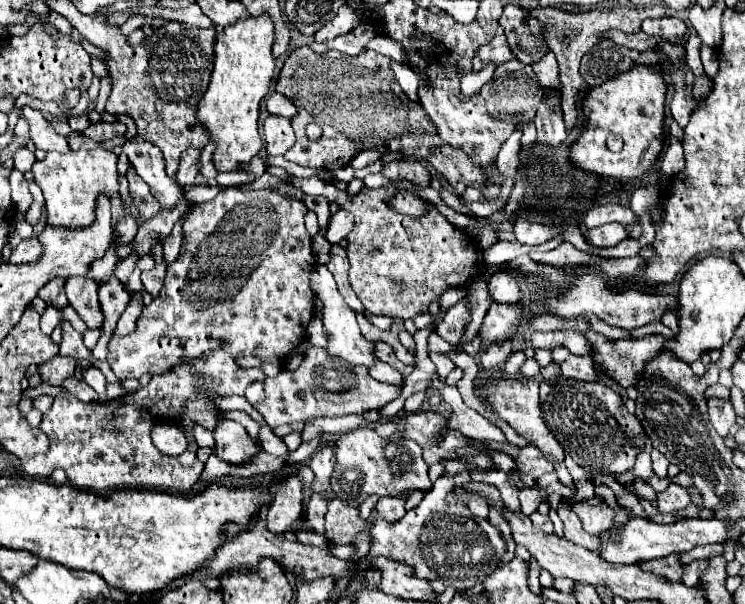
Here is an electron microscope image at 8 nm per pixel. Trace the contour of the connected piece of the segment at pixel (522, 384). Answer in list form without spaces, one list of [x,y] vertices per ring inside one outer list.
[[[528,378],[492,380],[480,390],[480,396],[484,396],[488,400],[488,404],[494,408],[494,412],[500,414],[500,418],[504,418],[520,436],[524,436],[536,448],[540,448],[542,454],[548,458],[548,462],[554,464],[554,462],[562,462],[564,460],[562,446],[558,444],[558,440],[550,432],[548,424],[544,422],[544,414],[540,410],[540,402],[538,402],[538,382],[536,380],[528,380]]]

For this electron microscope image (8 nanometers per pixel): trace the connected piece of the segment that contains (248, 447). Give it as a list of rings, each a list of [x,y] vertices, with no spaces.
[[[220,420],[214,430],[216,454],[220,460],[230,464],[240,464],[246,458],[262,452],[258,438],[252,438],[246,428],[232,420]]]

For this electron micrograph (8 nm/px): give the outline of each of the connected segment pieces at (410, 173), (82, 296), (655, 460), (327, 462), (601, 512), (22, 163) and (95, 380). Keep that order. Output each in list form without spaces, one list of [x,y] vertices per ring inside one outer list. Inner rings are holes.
[[[396,160],[396,162],[388,162],[384,166],[384,174],[398,180],[398,178],[408,178],[412,180],[416,186],[426,188],[428,180],[430,180],[430,172],[418,164],[418,162],[410,162],[410,160]]]
[[[80,276],[68,278],[66,282],[68,302],[90,330],[98,330],[104,324],[104,314],[98,302],[98,286],[98,282]]]
[[[652,450],[652,464],[654,464],[654,472],[660,476],[660,478],[666,478],[668,476],[668,460],[664,454],[660,454],[658,450]]]
[[[328,442],[322,450],[318,450],[314,456],[312,456],[312,460],[310,460],[310,468],[314,470],[314,474],[316,474],[316,480],[314,480],[314,484],[312,484],[312,488],[316,490],[316,492],[324,492],[330,500],[334,498],[332,494],[330,494],[330,474],[332,474],[332,466],[334,466],[334,446],[332,446],[332,442]]]
[[[600,496],[574,502],[572,510],[578,514],[588,534],[600,536],[602,532],[610,530],[610,526],[614,526],[614,508],[608,508]]]
[[[26,152],[26,154],[16,154],[16,156],[14,156],[14,164],[16,164],[16,168],[18,168],[20,172],[28,172],[28,170],[32,168],[32,160],[36,160],[32,152]]]
[[[91,366],[84,371],[83,374],[84,381],[88,382],[90,386],[97,392],[98,394],[98,402],[107,402],[106,396],[106,380],[100,370],[96,370],[95,366]],[[88,378],[88,380],[86,380]],[[104,394],[104,396],[102,396]]]

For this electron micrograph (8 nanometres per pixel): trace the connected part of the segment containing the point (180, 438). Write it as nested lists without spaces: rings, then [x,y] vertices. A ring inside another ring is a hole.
[[[168,420],[154,424],[151,430],[151,438],[156,447],[168,456],[180,456],[186,450],[184,432],[178,426],[170,424]]]

